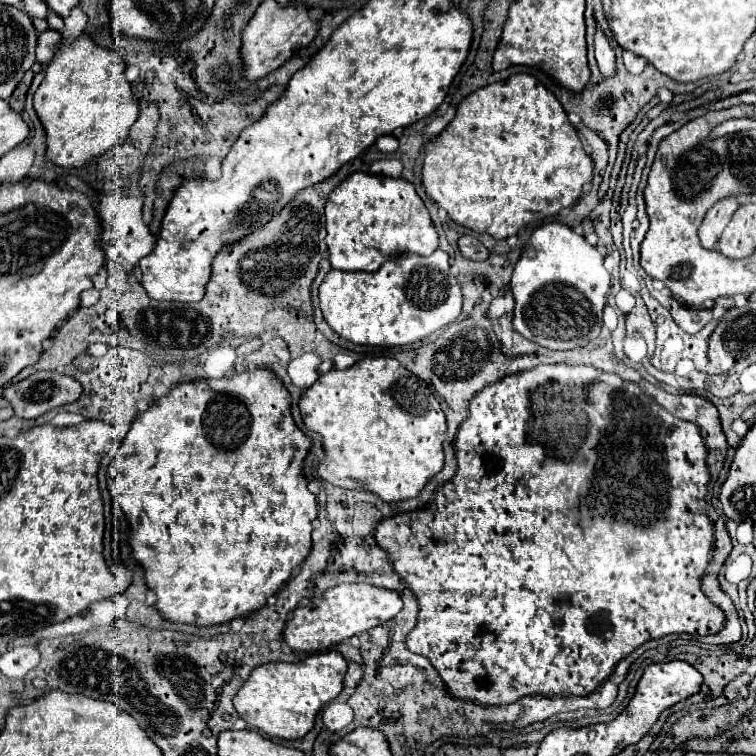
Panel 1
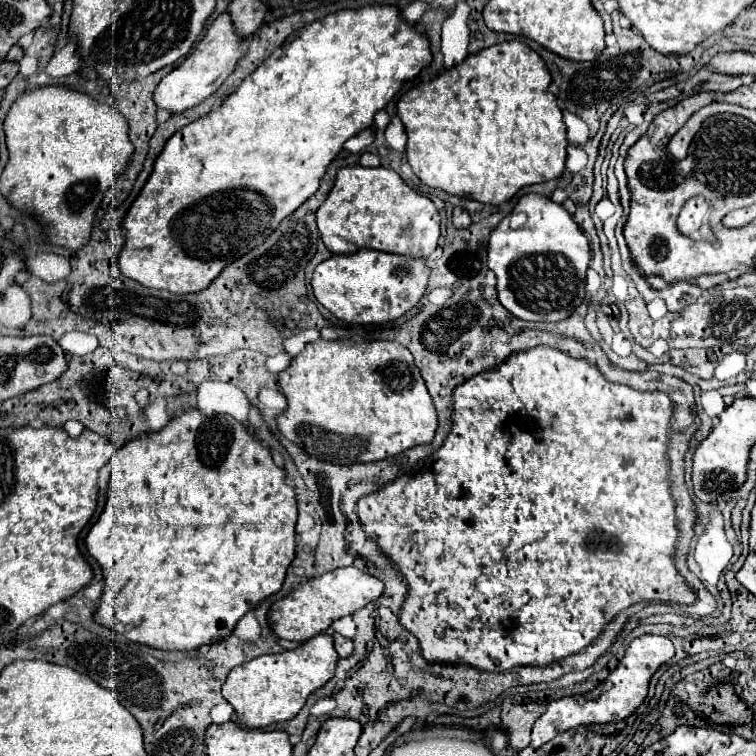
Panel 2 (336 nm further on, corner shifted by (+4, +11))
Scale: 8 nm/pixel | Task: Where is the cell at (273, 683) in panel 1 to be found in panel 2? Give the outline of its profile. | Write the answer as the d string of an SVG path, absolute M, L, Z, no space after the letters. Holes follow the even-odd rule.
M317 634L293 650L257 656L243 666L233 668L223 684L223 698L235 708L239 720L249 728L285 722L299 714L313 690L333 678L337 660L339 656L333 648L333 636Z

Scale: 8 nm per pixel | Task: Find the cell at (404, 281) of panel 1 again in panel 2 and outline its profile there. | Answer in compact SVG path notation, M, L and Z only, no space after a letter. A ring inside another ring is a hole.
M361 248L355 254L335 254L313 272L313 294L335 318L347 324L385 324L411 312L425 294L429 270L425 258L409 258Z

